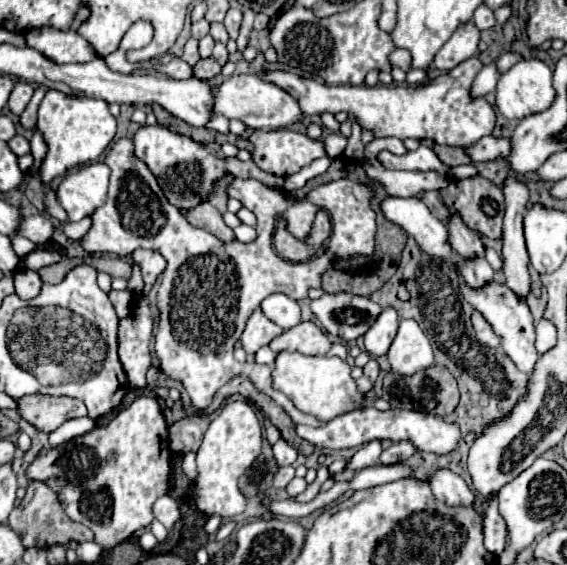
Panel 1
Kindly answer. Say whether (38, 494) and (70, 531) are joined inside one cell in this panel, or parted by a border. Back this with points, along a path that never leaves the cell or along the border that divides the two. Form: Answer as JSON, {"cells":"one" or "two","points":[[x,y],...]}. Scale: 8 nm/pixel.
{"cells":"one","points":[[55,514]]}

